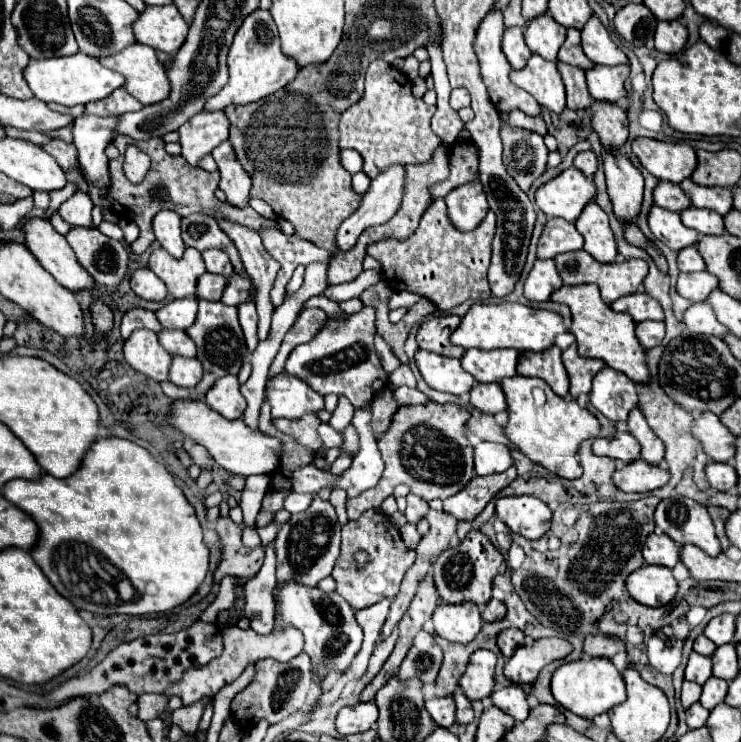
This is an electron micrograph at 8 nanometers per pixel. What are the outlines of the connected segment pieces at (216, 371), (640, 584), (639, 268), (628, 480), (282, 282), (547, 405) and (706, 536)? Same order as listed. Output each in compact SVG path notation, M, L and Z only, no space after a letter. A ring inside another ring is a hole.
M199 300L199 312L197 320L193 326L189 326L187 336L195 342L197 346L197 358L203 364L203 378L201 382L193 388L195 394L191 398L205 396L205 388L213 384L213 380L227 376L227 374L237 374L241 364L247 358L247 344L243 338L243 330L237 320L237 308L235 306L225 306L221 302L209 302L209 300Z
M641 566L627 576L629 594L645 606L663 606L675 598L677 580L667 566Z
M573 250L573 252L565 252L565 254L557 254L555 258L557 264L557 272L563 280L563 284L597 284L601 290L601 298L605 304L611 304L613 300L633 294L637 290L637 286L645 280L647 276L647 262L645 260L623 260L623 262L611 262L611 264L601 264L597 262L591 254L587 254L585 250Z
M637 458L613 472L613 484L623 492L651 492L669 482L669 470Z
M261 228L259 236L263 240L265 250L281 264L281 270L273 286L277 298L281 298L281 294L285 296L285 286L299 264L309 266L313 262L327 262L331 258L327 250L317 248L315 244L309 244L307 240L301 240L297 236L287 236L277 228Z
M517 374L513 378L501 380L501 388L507 398L509 414L509 420L503 428L505 436L529 460L545 466L549 472L561 478L579 478L583 468L577 464L575 454L583 440L599 436L599 420L587 408L581 408L575 400L557 396L541 378L525 378Z
M673 496L661 500L655 508L655 524L679 544L695 544L709 556L721 552L707 508L691 498Z

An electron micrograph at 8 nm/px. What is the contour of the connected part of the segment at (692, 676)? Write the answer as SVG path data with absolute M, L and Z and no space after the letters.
M691 652L689 662L685 666L685 680L705 684L709 676L711 676L711 660L709 660L709 656L701 656L697 652Z

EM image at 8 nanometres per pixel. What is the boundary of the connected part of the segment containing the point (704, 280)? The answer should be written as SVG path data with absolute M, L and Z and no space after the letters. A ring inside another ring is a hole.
M707 270L703 272L681 272L677 278L677 292L679 296L687 298L689 302L703 302L707 300L709 292L717 288L717 278L709 274Z

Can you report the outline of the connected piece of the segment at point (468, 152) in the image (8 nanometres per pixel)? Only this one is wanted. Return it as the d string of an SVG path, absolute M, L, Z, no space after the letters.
M455 142L449 150L449 178L443 180L441 184L437 184L437 188L433 188L433 196L431 198L441 198L447 196L453 188L475 180L477 174L477 154L475 148L471 146L471 142Z

